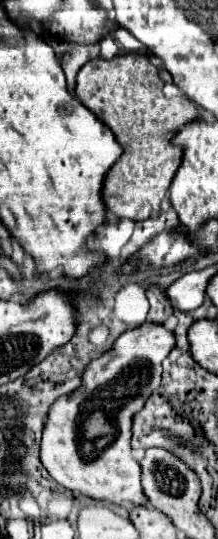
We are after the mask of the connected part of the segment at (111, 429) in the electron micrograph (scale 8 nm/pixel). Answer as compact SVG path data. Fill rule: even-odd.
M152 286L146 290L146 296L150 300L150 312L146 322L134 330L126 330L124 334L120 334L108 352L104 352L102 356L98 356L86 366L86 372L82 374L82 388L76 388L74 392L70 392L70 396L60 396L50 406L46 414L46 424L42 430L42 442L40 442L40 462L60 486L72 492L78 492L96 500L104 500L104 502L114 502L114 504L146 502L146 496L140 486L140 464L132 458L132 450L130 450L132 418L136 412L144 408L150 394L160 386L162 360L174 348L174 332L160 326L174 312L168 298L164 296L164 290Z

